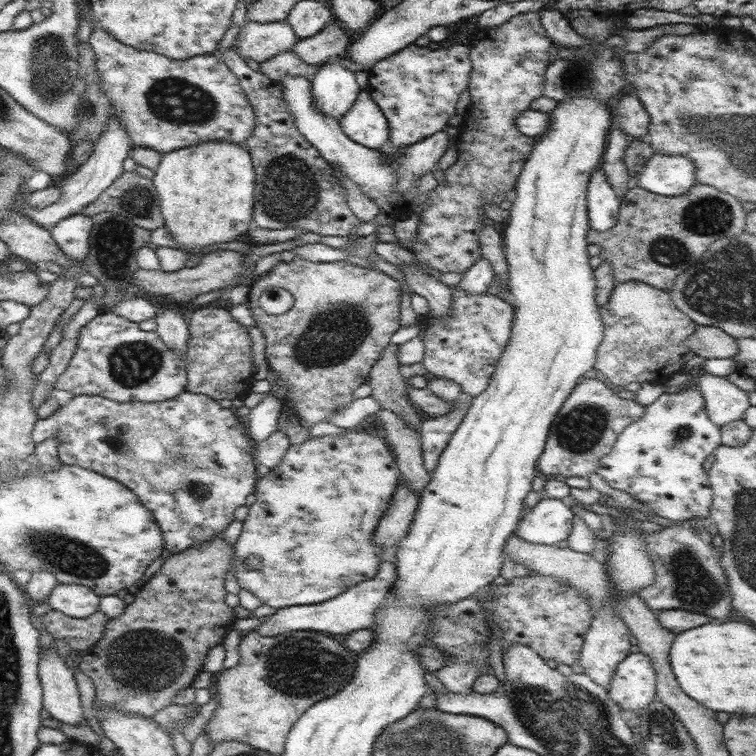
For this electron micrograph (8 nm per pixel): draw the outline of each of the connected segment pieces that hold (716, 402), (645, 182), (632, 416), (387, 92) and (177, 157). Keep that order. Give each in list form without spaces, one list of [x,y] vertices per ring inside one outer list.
[[[703,372],[697,376],[708,417],[718,427],[741,420],[751,406],[749,393],[726,377]]]
[[[654,153],[636,176],[640,186],[661,196],[680,196],[698,184],[696,165],[686,155]]]
[[[596,377],[580,379],[552,422],[545,450],[537,462],[538,472],[548,478],[560,474],[565,478],[587,478],[597,473],[600,460],[612,451],[618,436],[639,420],[644,412],[645,407],[638,404],[636,399],[621,398],[616,390],[610,389]]]
[[[409,44],[365,72],[368,90],[389,122],[389,141],[396,147],[418,143],[440,132],[456,113],[456,102],[469,86],[470,44],[431,49]]]
[[[216,139],[172,149],[170,152],[161,153],[161,156],[160,166],[154,171],[152,182],[161,203],[164,226],[181,245],[182,250],[190,254],[191,260],[194,256],[198,256],[197,253],[202,247],[209,244],[243,240],[253,220],[254,185],[256,185],[253,160],[248,149],[230,141]]]

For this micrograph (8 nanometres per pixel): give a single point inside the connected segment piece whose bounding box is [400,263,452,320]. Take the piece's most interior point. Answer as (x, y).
(438, 295)

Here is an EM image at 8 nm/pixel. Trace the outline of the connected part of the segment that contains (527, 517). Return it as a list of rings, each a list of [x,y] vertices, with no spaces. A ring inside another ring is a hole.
[[[545,496],[524,513],[513,534],[529,544],[556,545],[569,538],[573,516],[563,499]]]

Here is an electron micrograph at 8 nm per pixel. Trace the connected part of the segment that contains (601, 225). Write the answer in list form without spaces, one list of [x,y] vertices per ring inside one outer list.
[[[600,166],[592,172],[587,192],[590,227],[597,231],[610,230],[618,223],[621,200],[617,198],[606,172]]]

